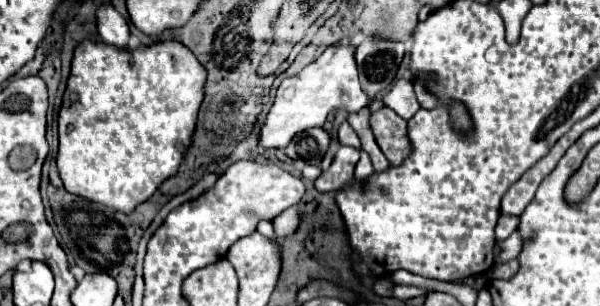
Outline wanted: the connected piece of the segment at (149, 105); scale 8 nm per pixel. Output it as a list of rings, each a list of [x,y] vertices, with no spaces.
[[[89,40],[79,44],[75,48],[75,56],[73,56],[73,64],[71,64],[71,76],[67,82],[67,90],[65,90],[63,104],[59,110],[59,120],[57,120],[57,126],[59,126],[57,166],[59,166],[61,180],[65,184],[65,190],[75,194],[75,196],[83,196],[89,202],[109,206],[109,208],[123,212],[123,214],[131,214],[139,204],[143,204],[145,200],[149,200],[153,196],[153,192],[159,188],[161,182],[165,182],[167,178],[171,178],[179,172],[179,166],[183,164],[183,160],[187,156],[187,150],[191,148],[191,136],[195,134],[197,112],[199,112],[199,106],[203,102],[205,82],[207,82],[207,70],[203,70],[203,66],[195,58],[195,54],[191,54],[191,50],[187,50],[181,42],[157,42],[155,46],[139,48],[139,50],[119,50],[115,46],[89,42]]]

